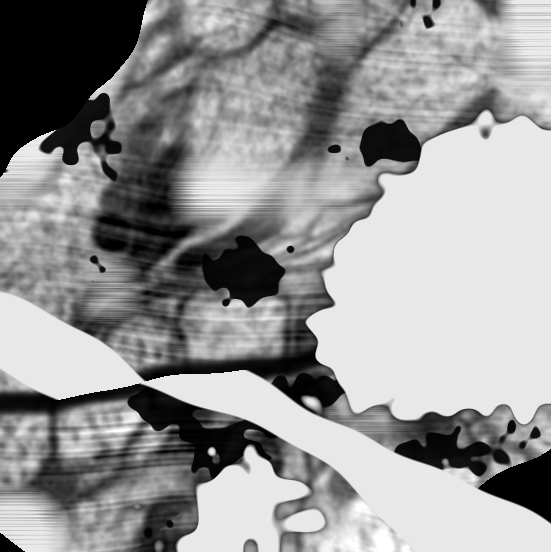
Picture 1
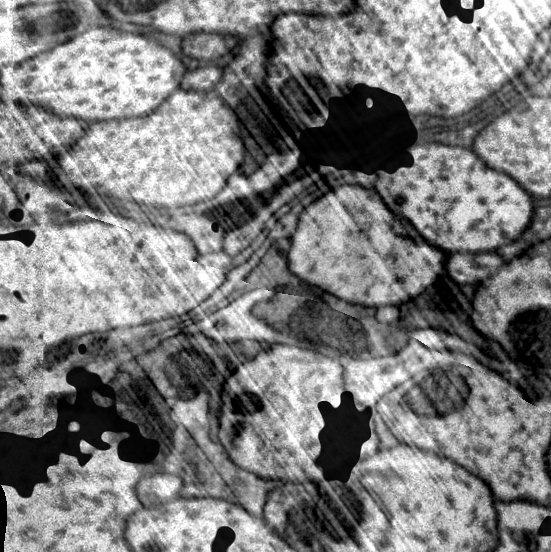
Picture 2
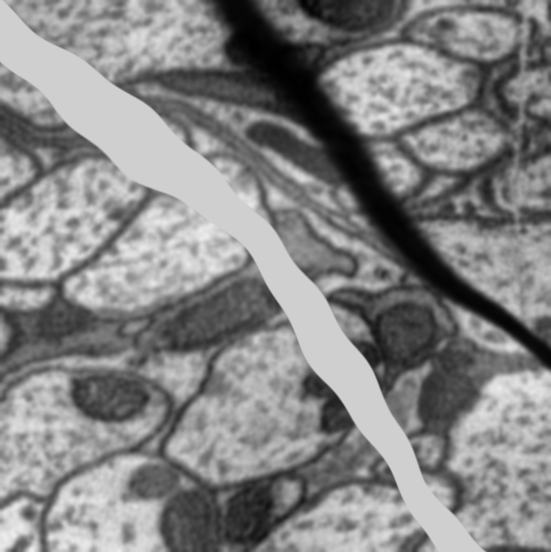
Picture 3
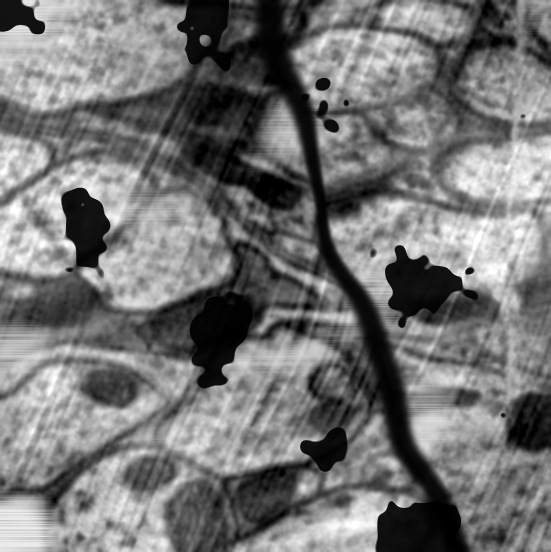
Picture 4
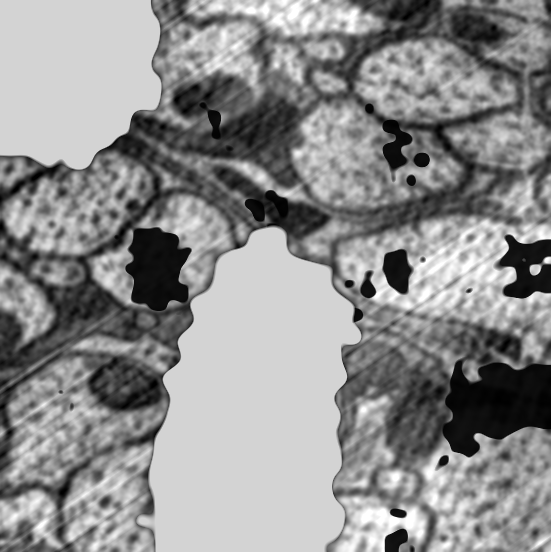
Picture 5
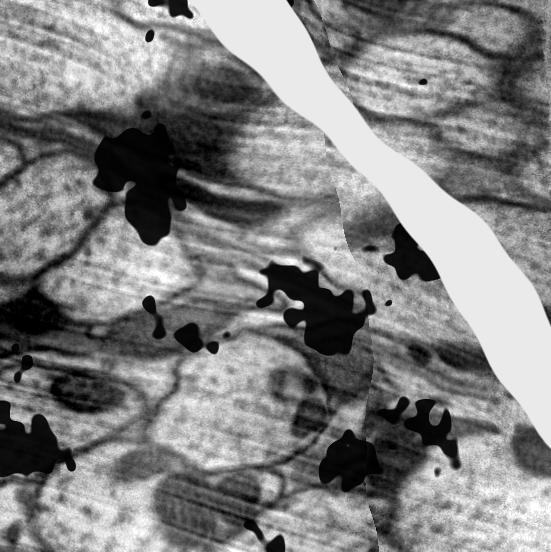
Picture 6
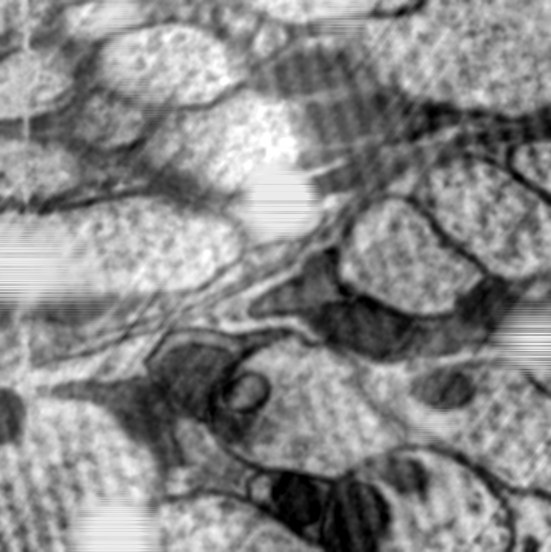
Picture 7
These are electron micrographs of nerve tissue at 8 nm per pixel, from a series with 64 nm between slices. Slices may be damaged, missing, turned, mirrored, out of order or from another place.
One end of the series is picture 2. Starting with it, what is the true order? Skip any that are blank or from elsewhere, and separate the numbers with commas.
2, 5, 1, 3, 6, 7, 4

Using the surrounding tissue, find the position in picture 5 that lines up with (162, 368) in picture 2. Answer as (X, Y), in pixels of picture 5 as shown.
(402, 363)

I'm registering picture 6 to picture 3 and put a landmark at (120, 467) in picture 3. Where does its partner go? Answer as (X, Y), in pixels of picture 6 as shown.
(112, 453)

